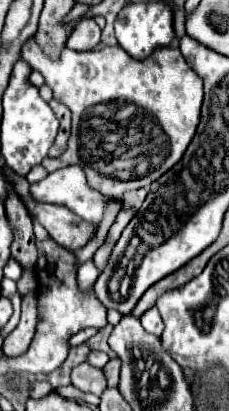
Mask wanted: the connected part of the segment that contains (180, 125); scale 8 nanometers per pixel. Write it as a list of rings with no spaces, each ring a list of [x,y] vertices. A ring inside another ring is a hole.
[[[30,38],[22,48],[22,58],[46,78],[46,84],[54,90],[54,98],[60,98],[72,112],[72,134],[66,152],[60,158],[46,158],[42,166],[48,172],[54,172],[58,168],[78,164],[84,168],[90,186],[100,190],[102,194],[122,196],[130,190],[150,186],[182,158],[200,122],[200,106],[204,96],[202,80],[194,74],[194,70],[190,70],[190,66],[186,66],[186,60],[182,58],[182,52],[178,48],[158,48],[146,60],[130,58],[120,46],[90,52],[76,52],[64,48],[58,58],[46,58],[38,42]],[[98,168],[134,170],[134,180],[124,182],[116,176],[100,174]]]

